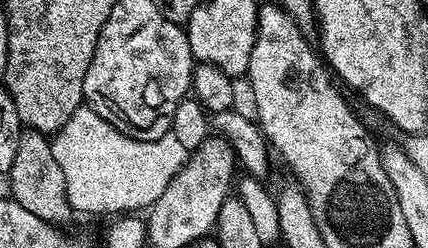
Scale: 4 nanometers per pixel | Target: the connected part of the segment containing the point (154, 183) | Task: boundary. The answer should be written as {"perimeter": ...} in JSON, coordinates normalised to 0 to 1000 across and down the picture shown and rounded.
{"perimeter":[[[201,423],[178,440],[157,500],[129,532],[119,597],[143,698],[152,698],[157,806],[168,839],[248,875],[350,843],[386,778],[395,730],[435,665],[442,621],[397,536],[367,569],[306,560]]]}

